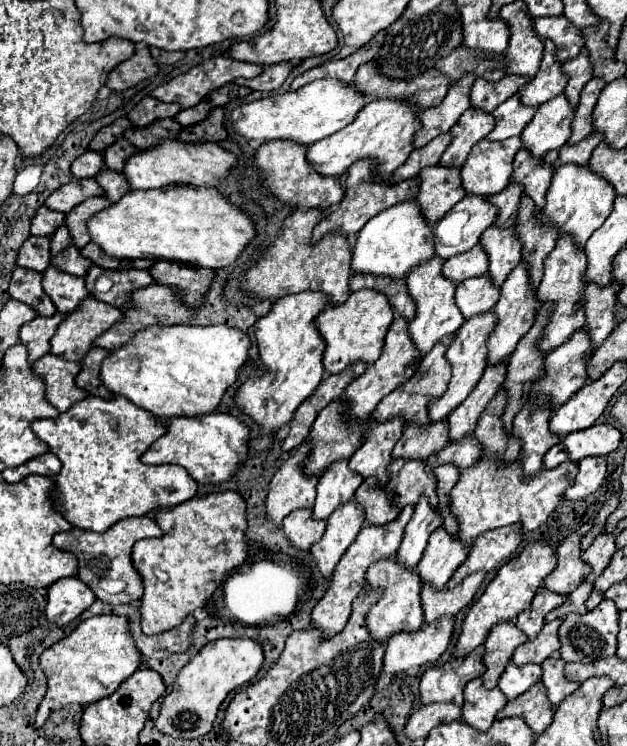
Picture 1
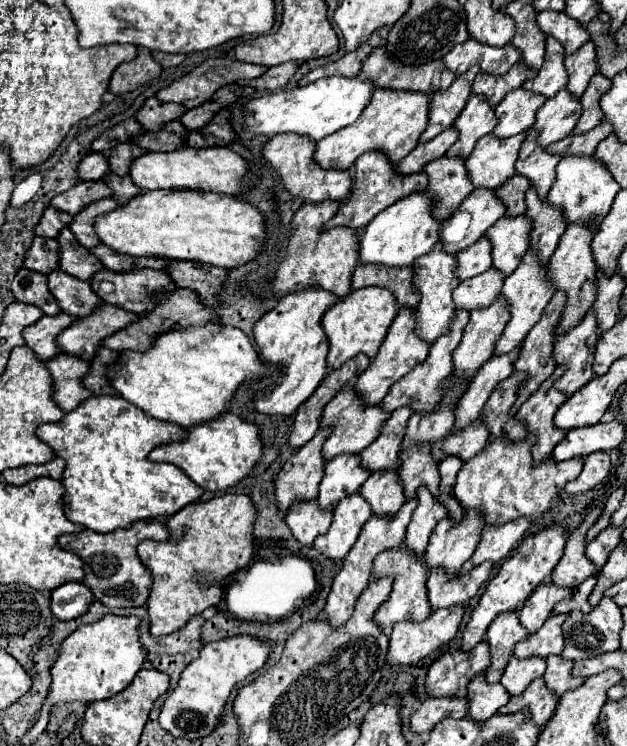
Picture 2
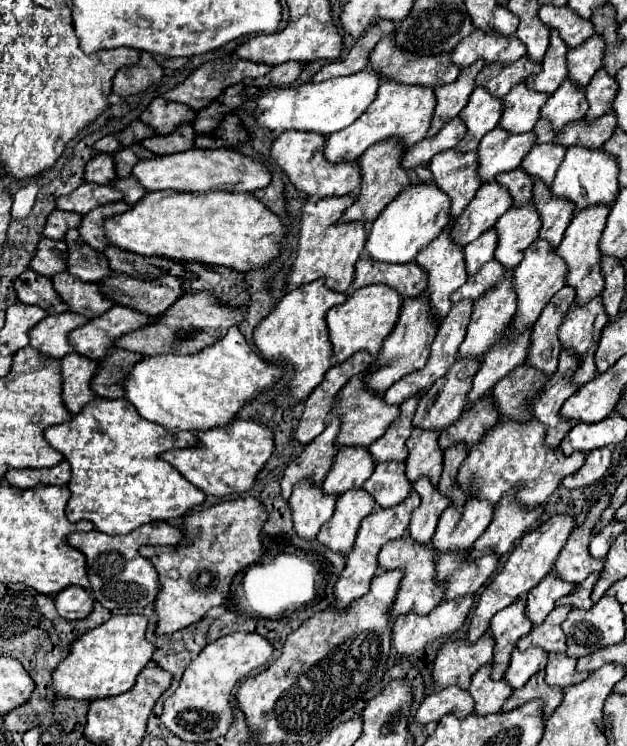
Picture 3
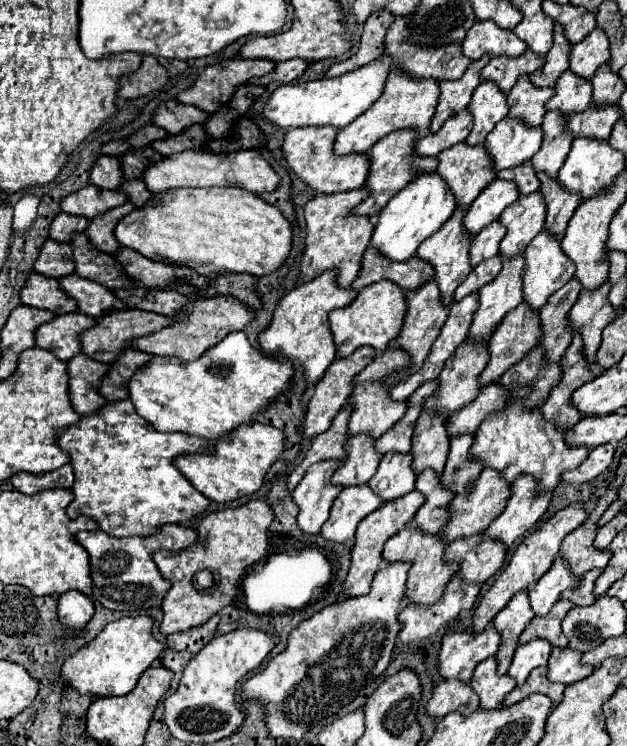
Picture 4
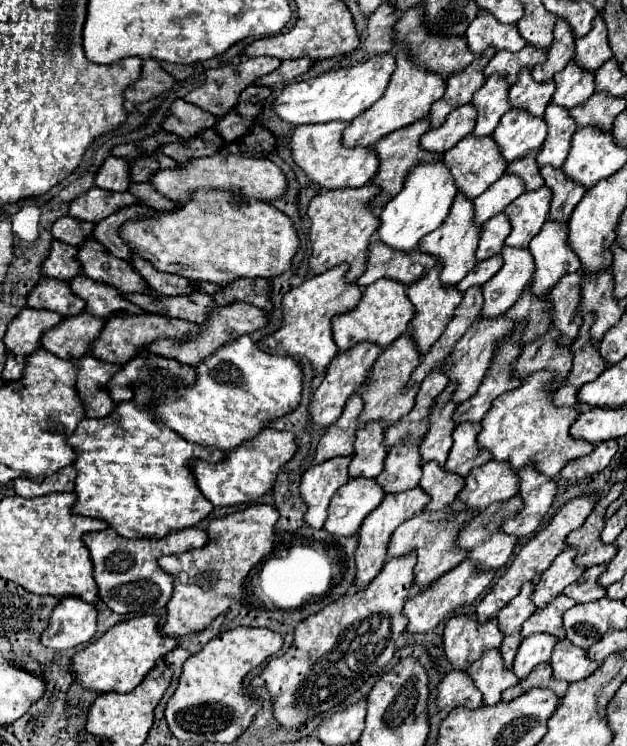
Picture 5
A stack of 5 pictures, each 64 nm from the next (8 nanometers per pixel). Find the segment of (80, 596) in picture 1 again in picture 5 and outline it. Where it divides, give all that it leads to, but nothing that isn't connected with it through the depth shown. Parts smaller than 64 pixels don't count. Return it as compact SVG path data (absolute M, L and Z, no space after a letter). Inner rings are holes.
M62 598L52 610L48 628L42 632L40 642L54 650L68 650L86 644L96 634L96 608L78 598Z

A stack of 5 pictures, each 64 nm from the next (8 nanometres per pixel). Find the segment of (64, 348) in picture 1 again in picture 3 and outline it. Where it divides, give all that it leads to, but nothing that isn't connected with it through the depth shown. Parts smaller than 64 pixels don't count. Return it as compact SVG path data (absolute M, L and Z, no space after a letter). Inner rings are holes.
M114 306L104 316L92 318L88 324L76 328L70 336L70 342L78 354L100 362L106 358L108 350L120 336L130 334L130 330L148 326L152 320L152 316L136 312L132 308Z

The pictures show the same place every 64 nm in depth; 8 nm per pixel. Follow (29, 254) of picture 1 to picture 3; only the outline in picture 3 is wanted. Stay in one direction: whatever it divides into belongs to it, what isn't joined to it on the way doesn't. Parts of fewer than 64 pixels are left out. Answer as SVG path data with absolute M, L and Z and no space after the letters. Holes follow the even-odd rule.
M42 238L30 262L30 268L42 276L52 278L66 270L66 260L68 260L68 246L64 240Z

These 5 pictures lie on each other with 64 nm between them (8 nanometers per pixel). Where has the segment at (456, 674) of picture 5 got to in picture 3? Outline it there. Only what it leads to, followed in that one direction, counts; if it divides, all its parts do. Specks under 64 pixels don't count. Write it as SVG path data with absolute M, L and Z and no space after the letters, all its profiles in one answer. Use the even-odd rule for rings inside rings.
M446 686L422 702L422 706L416 712L416 722L420 724L432 724L438 722L444 714L456 714L458 718L466 718L474 712L474 698L468 690L462 690L460 686Z

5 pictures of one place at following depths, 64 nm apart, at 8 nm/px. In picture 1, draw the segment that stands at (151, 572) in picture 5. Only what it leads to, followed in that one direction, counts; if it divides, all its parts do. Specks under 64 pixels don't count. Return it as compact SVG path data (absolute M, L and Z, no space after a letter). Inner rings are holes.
M140 516L140 518L126 518L124 522L118 522L116 526L112 526L110 530L98 534L98 532L86 532L86 530L70 530L70 532L60 532L54 536L54 546L66 552L76 554L78 562L80 562L80 572L78 578L92 588L92 592L96 594L98 600L106 602L106 604L132 604L134 600L142 598L144 592L144 584L140 574L136 572L134 564L132 564L132 546L136 540L140 538L160 538L164 532L158 528L158 524L148 518L148 516ZM112 582L124 582L124 592L112 592L112 588L108 584Z

